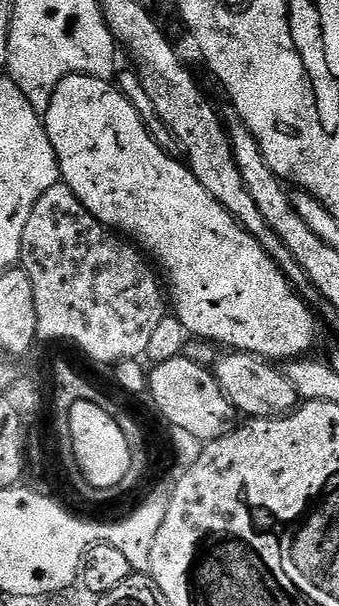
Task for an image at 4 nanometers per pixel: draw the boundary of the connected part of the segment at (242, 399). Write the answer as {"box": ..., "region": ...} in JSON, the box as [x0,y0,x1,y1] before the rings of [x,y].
{"box":[213,350,300,418],"region":[[[243,350],[222,352],[213,363],[214,379],[220,384],[224,396],[233,404],[239,415],[252,418],[280,418],[299,405],[300,399],[285,369],[276,367],[258,354],[245,354]]]}

